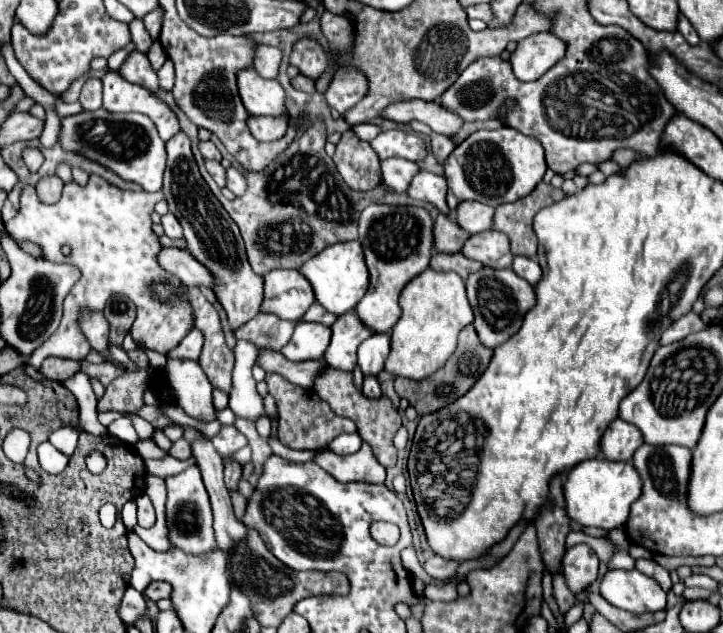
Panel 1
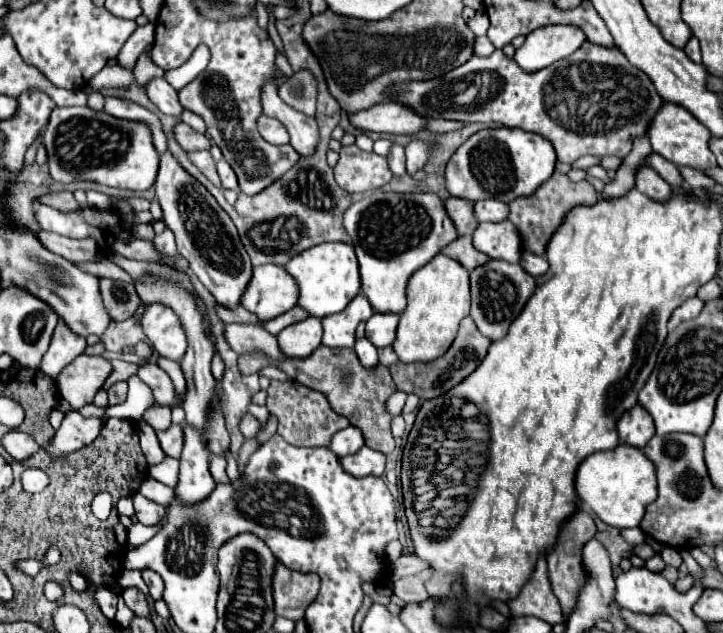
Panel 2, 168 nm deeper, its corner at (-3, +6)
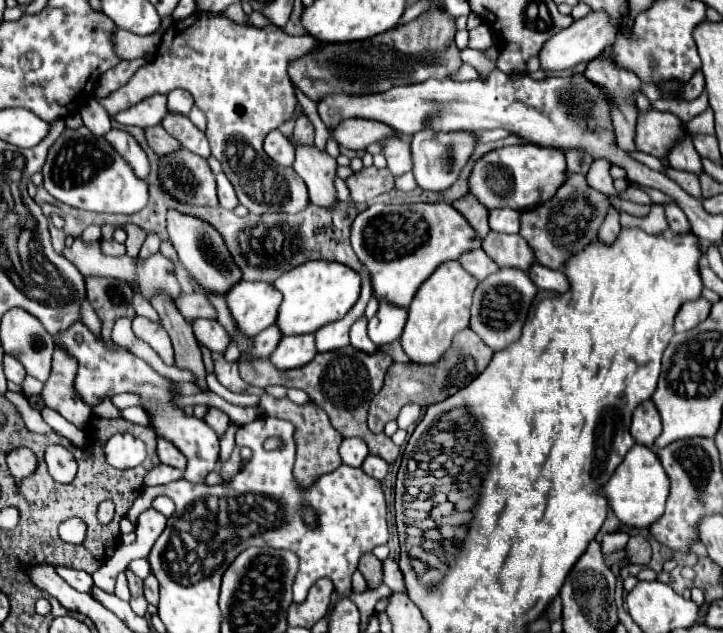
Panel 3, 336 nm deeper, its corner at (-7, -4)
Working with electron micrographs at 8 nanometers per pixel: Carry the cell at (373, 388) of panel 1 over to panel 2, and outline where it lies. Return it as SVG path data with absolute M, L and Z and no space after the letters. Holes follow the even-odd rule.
M361 337L355 341L355 353L365 367L375 367L379 363L377 361L377 347L373 347L373 343L367 337Z

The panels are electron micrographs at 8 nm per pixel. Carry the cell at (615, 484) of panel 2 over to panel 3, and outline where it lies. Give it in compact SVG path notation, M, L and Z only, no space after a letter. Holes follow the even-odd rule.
M633 445L625 455L623 463L615 469L613 477L599 489L599 493L607 499L609 509L615 513L621 525L631 529L645 529L665 511L665 499L669 495L669 477L665 475L657 455L651 449L643 445Z

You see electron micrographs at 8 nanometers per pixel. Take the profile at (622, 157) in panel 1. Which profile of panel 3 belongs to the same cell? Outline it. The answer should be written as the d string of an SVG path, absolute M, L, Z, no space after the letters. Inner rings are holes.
M668 168L666 174L674 180L685 192L701 198L701 186L698 177L690 172Z

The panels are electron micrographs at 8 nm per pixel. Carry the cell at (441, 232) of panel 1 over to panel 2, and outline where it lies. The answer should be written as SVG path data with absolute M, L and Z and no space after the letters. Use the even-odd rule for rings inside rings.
M449 197L445 201L445 209L447 209L449 217L453 219L459 235L473 235L479 221L473 213L473 203L471 201L465 201L465 199L459 199L459 197Z

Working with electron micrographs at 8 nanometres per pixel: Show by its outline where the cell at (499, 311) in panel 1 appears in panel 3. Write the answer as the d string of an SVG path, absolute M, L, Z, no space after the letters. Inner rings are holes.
M499 269L497 273L479 281L479 285L473 293L469 327L493 351L505 349L507 345L511 345L513 341L519 339L521 327L527 319L527 311L531 307L531 301L535 297L535 293L537 293L537 287L525 271L521 271L521 269Z

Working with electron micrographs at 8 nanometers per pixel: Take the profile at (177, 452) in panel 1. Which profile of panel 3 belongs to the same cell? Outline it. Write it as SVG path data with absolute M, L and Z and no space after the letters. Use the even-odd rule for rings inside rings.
M157 437L157 457L161 463L165 465L171 465L175 469L185 469L185 455L181 455L181 451L171 443L167 441L165 437Z

